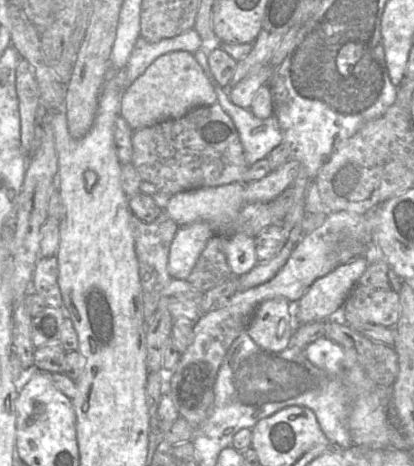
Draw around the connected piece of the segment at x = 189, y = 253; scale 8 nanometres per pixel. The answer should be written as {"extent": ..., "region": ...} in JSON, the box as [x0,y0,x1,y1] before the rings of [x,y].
{"extent":[168,221,214,280],"region":[[[203,221],[179,227],[168,256],[170,277],[186,280],[208,240],[214,235],[211,226]]]}

